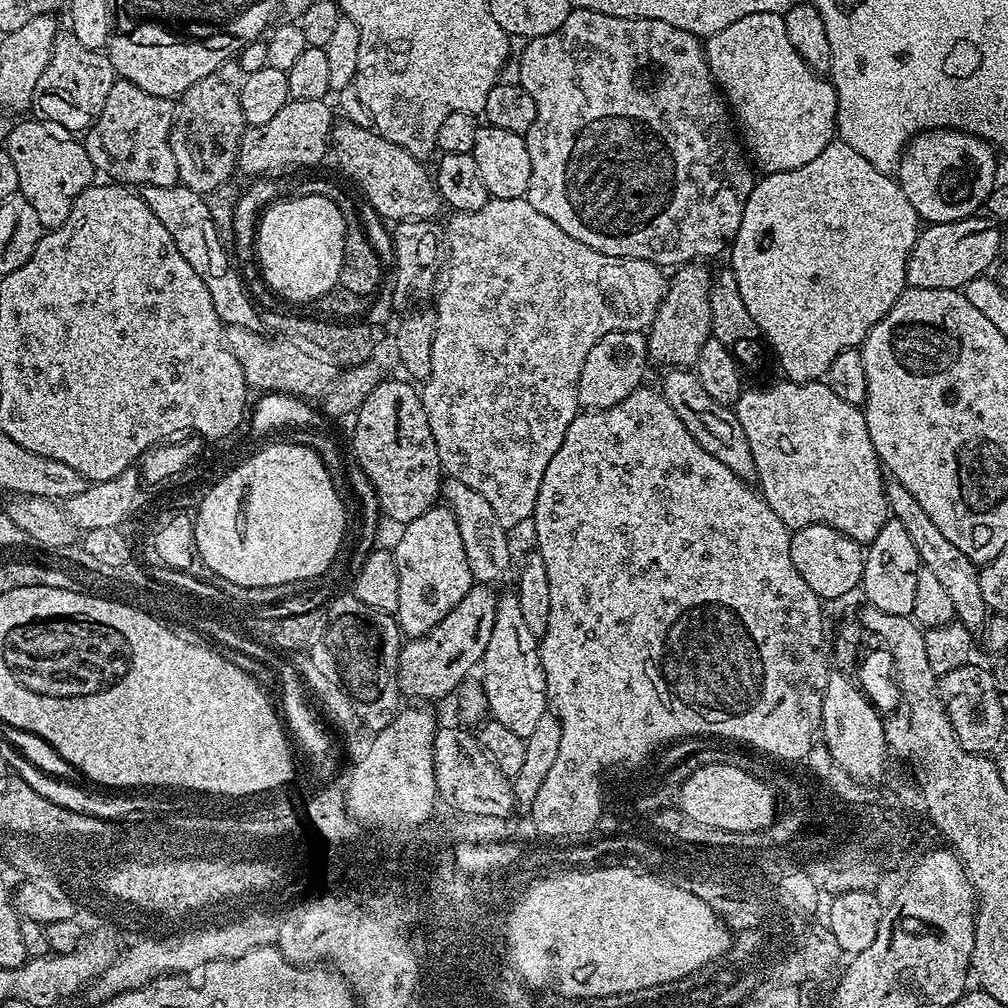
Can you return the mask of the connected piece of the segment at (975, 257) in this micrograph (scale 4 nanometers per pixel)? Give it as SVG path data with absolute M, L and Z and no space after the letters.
M984 214L968 216L965 220L942 222L941 224L928 224L916 237L914 246L906 262L907 287L910 288L954 288L963 289L974 278L985 275L988 267L995 262L996 256L1001 255L1000 234L1002 228L997 221Z

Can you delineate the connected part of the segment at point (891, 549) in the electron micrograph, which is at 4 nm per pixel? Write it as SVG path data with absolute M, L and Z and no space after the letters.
M889 518L882 530L878 530L878 538L874 538L872 543L867 545L864 553L862 593L864 592L865 598L868 599L865 601L886 614L911 616L921 567L920 555L910 534L906 534L902 522Z

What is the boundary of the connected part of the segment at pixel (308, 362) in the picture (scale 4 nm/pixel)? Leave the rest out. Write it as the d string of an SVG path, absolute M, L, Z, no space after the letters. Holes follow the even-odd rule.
M227 325L224 329L224 340L246 378L249 389L257 393L284 392L303 398L323 397L324 393L338 379L338 361L332 353L320 344L301 336L295 338L276 338L267 340L267 335L251 332L242 326ZM337 368L337 370L336 370Z

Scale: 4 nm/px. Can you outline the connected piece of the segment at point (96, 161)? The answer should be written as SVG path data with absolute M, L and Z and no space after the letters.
M117 78L114 86L110 86L102 114L98 114L82 143L97 173L105 172L109 181L124 186L174 186L180 175L170 146L173 123L174 104L169 97L146 94L134 82Z

